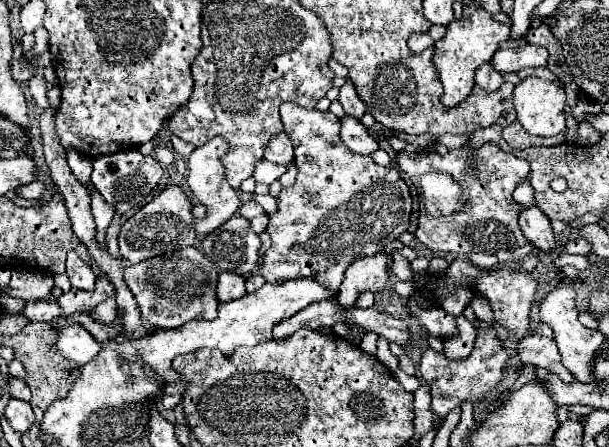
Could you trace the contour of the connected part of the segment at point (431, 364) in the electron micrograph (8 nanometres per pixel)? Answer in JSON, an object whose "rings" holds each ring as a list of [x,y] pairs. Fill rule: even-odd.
{"rings":[[[474,318],[472,324],[478,328],[478,336],[476,336],[472,354],[468,358],[450,360],[448,356],[444,356],[444,352],[436,352],[432,348],[426,348],[422,352],[418,372],[430,384],[430,390],[432,390],[432,412],[436,414],[434,430],[438,430],[442,426],[444,416],[448,416],[450,410],[462,406],[464,402],[472,402],[474,406],[478,402],[484,402],[486,394],[492,394],[496,390],[498,382],[506,376],[506,366],[508,366],[510,354],[502,346],[494,326],[488,322],[482,322],[478,318]]]}

